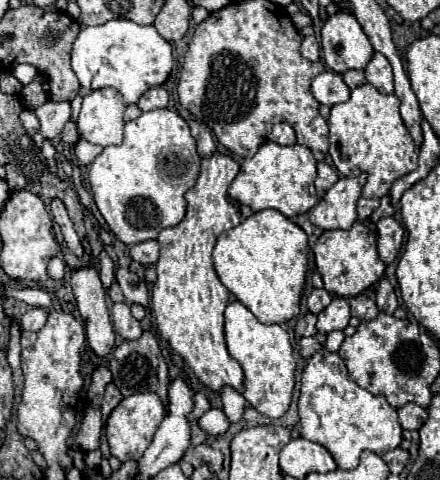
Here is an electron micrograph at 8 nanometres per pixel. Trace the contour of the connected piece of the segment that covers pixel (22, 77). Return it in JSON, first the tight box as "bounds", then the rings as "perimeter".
{"bounds":[12,64,38,86],"perimeter":[[[18,64],[18,66],[12,70],[12,74],[16,76],[16,80],[18,80],[22,86],[26,86],[26,84],[30,84],[30,82],[36,78],[38,70],[36,70],[34,66],[30,66],[30,64]]]}

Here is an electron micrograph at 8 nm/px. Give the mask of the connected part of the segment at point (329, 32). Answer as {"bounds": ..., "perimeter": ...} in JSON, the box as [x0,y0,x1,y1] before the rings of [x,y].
{"bounds":[320,12,374,74],"perimeter":[[[348,12],[330,16],[320,34],[324,62],[330,70],[344,74],[348,70],[364,70],[374,56],[372,44],[368,42],[358,20]]]}

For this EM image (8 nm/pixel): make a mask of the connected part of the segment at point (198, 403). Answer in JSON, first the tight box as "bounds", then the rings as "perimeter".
{"bounds":[192,392,210,418],"perimeter":[[[196,392],[196,394],[194,394],[194,408],[192,408],[192,414],[194,414],[196,418],[200,418],[208,408],[210,408],[210,404],[208,404],[206,396],[204,396],[202,392]]]}

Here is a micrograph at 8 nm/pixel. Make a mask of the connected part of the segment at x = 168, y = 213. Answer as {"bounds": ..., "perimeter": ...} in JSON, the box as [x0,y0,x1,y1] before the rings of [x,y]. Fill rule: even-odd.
{"bounds":[88,110,200,246],"perimeter":[[[150,110],[150,112],[142,112],[142,116],[138,116],[136,120],[126,122],[124,142],[120,146],[116,146],[116,148],[106,146],[100,152],[100,156],[94,158],[94,162],[90,164],[90,172],[88,172],[92,198],[94,198],[100,214],[104,216],[106,224],[110,226],[110,230],[116,234],[116,238],[120,242],[132,246],[132,244],[138,244],[138,242],[154,240],[154,238],[158,238],[160,230],[176,226],[184,218],[184,214],[186,214],[184,192],[190,188],[190,180],[184,180],[184,174],[182,174],[182,162],[184,162],[182,152],[188,156],[188,166],[192,166],[192,180],[196,180],[198,172],[200,172],[200,156],[196,152],[196,142],[190,134],[186,120],[180,118],[172,110]],[[172,144],[176,146],[176,150],[174,150],[176,154],[174,154],[174,158],[168,158],[170,164],[164,164],[164,168],[172,166],[170,172],[164,172],[164,174],[172,176],[172,178],[168,178],[160,170],[160,158],[158,156],[166,146],[172,146]]]}

